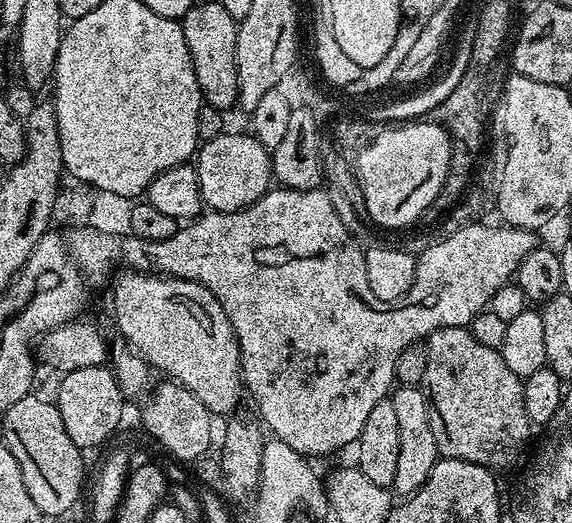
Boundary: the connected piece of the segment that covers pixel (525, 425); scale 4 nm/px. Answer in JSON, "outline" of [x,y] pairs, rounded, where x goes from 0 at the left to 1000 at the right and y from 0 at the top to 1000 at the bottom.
{"outline":[[[776,623],[759,633],[748,641],[745,660],[748,694],[738,744],[748,757],[748,774],[762,769],[762,792],[752,792],[752,818],[759,818],[759,837],[769,837],[767,853],[783,860],[783,876],[815,880],[862,902],[892,897],[907,880],[923,845],[923,828],[934,822],[920,795],[920,772],[909,769],[914,728],[885,704],[885,688],[878,688],[872,669],[836,658],[823,629],[809,623]]]}

